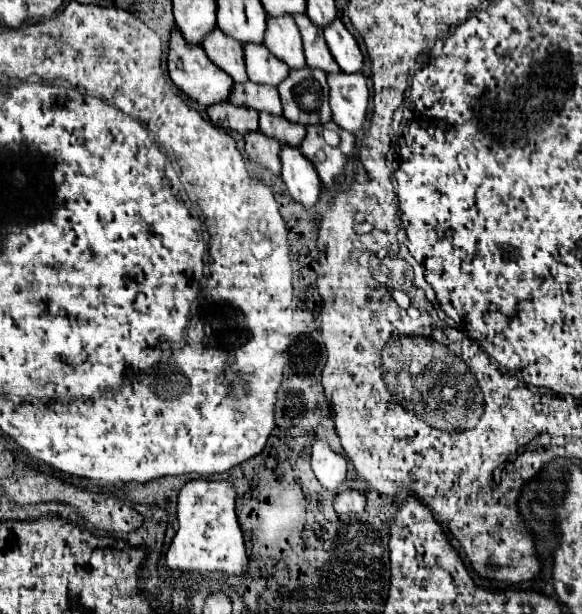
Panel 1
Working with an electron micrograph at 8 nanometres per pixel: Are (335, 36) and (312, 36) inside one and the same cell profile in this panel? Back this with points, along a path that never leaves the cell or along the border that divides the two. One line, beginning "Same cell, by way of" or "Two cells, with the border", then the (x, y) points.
Two cells, with the border (323, 30), (324, 37), (326, 38), (326, 43), (328, 44), (329, 50), (332, 52), (333, 58), (336, 60), (337, 66), (340, 66), (341, 72)

